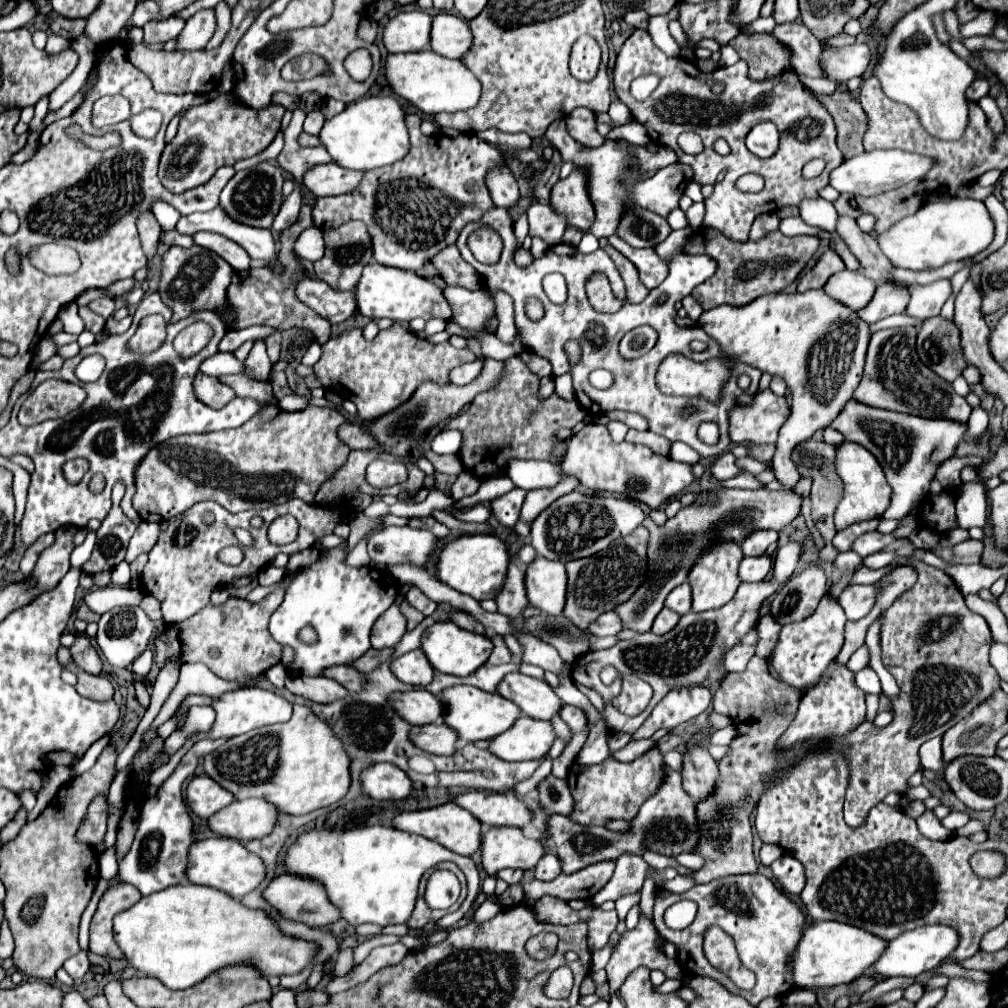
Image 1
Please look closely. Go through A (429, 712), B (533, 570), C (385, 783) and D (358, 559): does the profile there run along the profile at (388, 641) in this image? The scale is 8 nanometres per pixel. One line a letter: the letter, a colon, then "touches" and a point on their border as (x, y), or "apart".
A: apart
B: apart
C: apart
D: apart

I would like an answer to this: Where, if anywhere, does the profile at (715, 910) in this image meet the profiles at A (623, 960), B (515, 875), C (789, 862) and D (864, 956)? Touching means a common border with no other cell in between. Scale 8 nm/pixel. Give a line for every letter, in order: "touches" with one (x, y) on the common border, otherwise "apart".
A: touches (655, 927)
B: apart
C: touches (779, 886)
D: touches (793, 955)

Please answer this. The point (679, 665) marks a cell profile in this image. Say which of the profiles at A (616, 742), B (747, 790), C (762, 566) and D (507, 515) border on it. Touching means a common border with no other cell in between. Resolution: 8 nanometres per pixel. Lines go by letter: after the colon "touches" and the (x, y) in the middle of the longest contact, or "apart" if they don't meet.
A: touches (621, 731)
B: touches (720, 681)
C: touches (752, 581)
D: apart

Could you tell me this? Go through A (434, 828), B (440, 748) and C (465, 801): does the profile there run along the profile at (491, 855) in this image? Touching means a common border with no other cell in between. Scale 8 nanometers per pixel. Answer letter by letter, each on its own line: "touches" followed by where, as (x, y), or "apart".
A: touches (481, 841)
B: apart
C: touches (503, 825)

